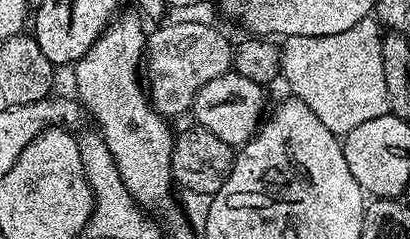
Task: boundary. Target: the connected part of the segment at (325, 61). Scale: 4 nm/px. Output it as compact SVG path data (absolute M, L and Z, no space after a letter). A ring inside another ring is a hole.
M371 16L348 28L348 32L305 40L287 38L281 47L280 74L290 85L289 93L308 104L328 132L344 136L364 120L391 113L388 84L384 84L383 35L378 30L380 23Z

